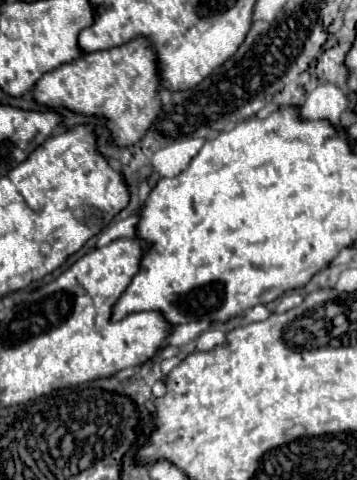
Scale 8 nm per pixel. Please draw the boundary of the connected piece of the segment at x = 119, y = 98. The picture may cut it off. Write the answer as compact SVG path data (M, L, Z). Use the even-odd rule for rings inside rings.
M136 38L110 50L84 54L78 60L44 74L32 88L34 102L48 106L50 110L66 108L84 116L106 118L112 144L122 148L136 144L146 134L160 110L158 94L156 52L144 38Z

